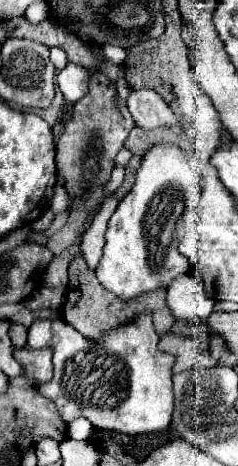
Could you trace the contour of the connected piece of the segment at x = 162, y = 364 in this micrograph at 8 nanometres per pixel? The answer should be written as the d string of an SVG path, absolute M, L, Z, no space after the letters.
M143 312L135 322L119 324L105 334L101 342L93 342L87 336L81 336L65 320L35 320L33 326L51 326L51 338L47 346L53 350L53 378L37 386L37 392L57 406L61 416L71 422L75 418L87 418L93 428L121 432L121 434L149 434L161 432L169 426L173 414L173 356L157 348L159 334L153 328L153 318L149 312Z

